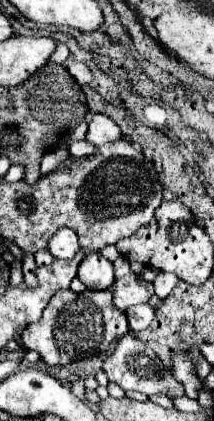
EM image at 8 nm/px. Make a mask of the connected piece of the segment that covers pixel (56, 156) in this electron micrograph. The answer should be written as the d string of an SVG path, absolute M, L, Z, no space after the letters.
M50 149L44 157L42 157L42 173L52 173L52 169L58 169L60 165L64 165L64 161L68 159L68 149Z

